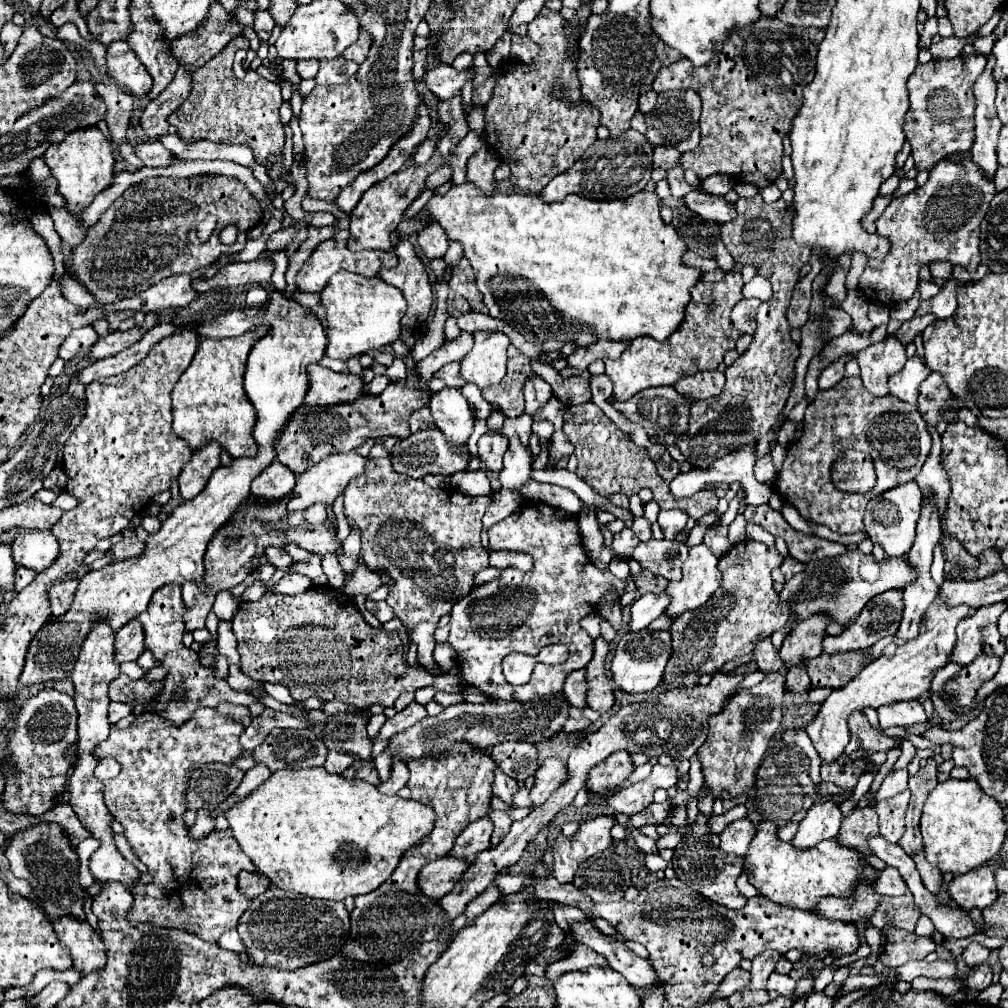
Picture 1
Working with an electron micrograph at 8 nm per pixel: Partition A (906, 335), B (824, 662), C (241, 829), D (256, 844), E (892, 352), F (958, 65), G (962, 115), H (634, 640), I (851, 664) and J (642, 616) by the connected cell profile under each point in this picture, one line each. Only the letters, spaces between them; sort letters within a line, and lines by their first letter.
A
B I
C D
E
F G
H
J

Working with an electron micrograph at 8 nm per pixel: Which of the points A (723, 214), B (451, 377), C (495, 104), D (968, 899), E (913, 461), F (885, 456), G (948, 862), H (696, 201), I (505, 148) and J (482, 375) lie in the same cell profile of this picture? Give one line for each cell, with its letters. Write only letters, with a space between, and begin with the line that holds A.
A H
B
C I
D
E F
G
J

